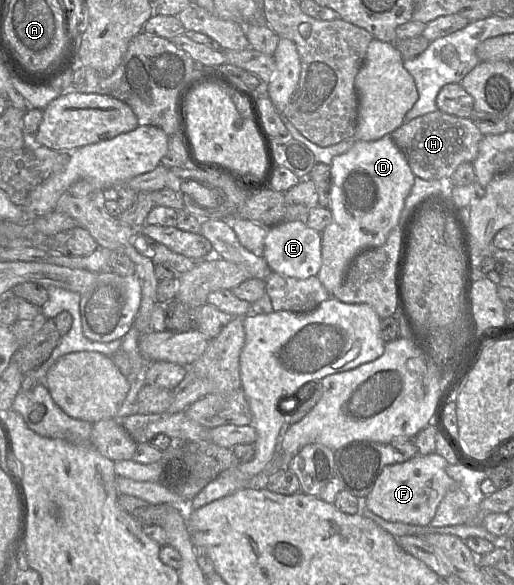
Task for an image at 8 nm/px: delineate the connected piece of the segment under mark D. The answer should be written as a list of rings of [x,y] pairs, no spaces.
[[[387,134],[374,141],[355,139],[347,152],[333,157],[331,178],[332,221],[321,233],[322,262],[317,277],[332,296],[352,260],[364,250],[382,246],[398,225],[415,175],[404,153]]]

